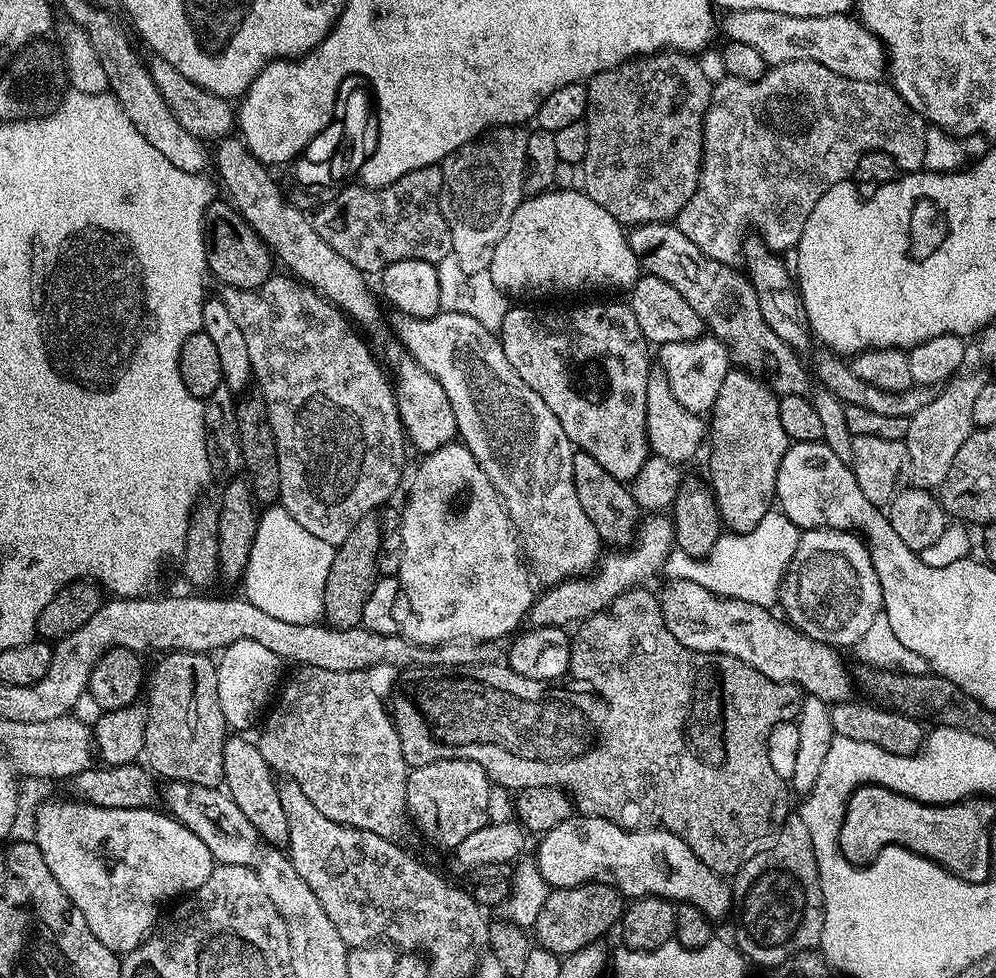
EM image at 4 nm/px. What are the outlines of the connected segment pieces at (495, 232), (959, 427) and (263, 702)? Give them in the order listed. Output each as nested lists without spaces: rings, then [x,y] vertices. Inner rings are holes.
[[[501,126],[485,132],[479,140],[454,150],[440,164],[442,170],[442,186],[440,188],[440,205],[442,214],[450,226],[452,239],[452,255],[458,266],[466,270],[466,274],[487,273],[490,262],[494,258],[494,250],[498,242],[502,242],[502,234],[506,234],[506,226],[510,226],[510,218],[514,218],[514,210],[518,210],[521,200],[525,199],[524,169],[528,163],[526,158],[526,142],[528,132],[520,126]]]
[[[964,375],[953,377],[930,403],[909,417],[905,444],[910,454],[909,479],[913,487],[937,489],[949,473],[959,447],[974,430],[974,399],[980,387],[972,377]]]
[[[249,639],[232,643],[230,647],[221,651],[220,656],[222,658],[219,657],[216,669],[218,698],[226,725],[233,731],[246,732],[257,719],[257,722],[261,719],[271,705],[284,676],[284,673],[282,674],[284,662],[266,646]]]

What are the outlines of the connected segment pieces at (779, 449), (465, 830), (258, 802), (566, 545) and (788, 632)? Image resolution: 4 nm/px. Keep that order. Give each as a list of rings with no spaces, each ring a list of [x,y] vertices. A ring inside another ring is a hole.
[[[733,367],[726,374],[718,390],[718,398],[714,398],[714,406],[710,413],[710,444],[712,453],[708,456],[708,476],[712,479],[710,491],[716,500],[716,508],[720,512],[723,527],[728,532],[749,532],[762,522],[768,512],[773,511],[776,495],[776,479],[778,466],[782,466],[782,458],[790,443],[786,430],[782,430],[782,421],[778,415],[780,397],[773,392],[759,375],[745,372]]]
[[[439,760],[412,768],[406,786],[407,815],[420,827],[424,836],[433,836],[442,847],[455,850],[462,838],[470,838],[474,830],[489,823],[488,803],[494,785],[478,766],[469,760]]]
[[[232,734],[227,737],[223,755],[224,781],[228,797],[236,803],[238,810],[250,818],[250,826],[258,830],[261,841],[265,845],[273,844],[273,849],[284,850],[288,846],[290,825],[286,822],[286,814],[282,811],[282,798],[278,787],[277,777],[272,768],[262,758],[259,743],[252,744],[240,734]]]
[[[443,310],[438,315],[429,318],[429,320],[403,315],[398,320],[395,335],[400,343],[411,352],[413,358],[430,375],[438,378],[442,390],[446,390],[446,398],[450,398],[450,406],[454,406],[454,418],[456,419],[456,430],[459,439],[464,447],[470,450],[470,454],[474,454],[474,462],[478,462],[478,466],[482,466],[486,478],[490,478],[494,490],[503,500],[504,509],[508,511],[508,517],[512,520],[513,528],[516,529],[522,556],[530,569],[531,575],[537,581],[540,579],[544,586],[560,584],[564,580],[577,576],[589,575],[601,559],[602,551],[600,552],[600,548],[602,549],[602,541],[598,530],[594,530],[594,522],[590,522],[590,518],[586,518],[586,510],[582,510],[582,502],[578,502],[578,490],[574,490],[574,454],[577,449],[574,447],[571,438],[566,434],[566,430],[562,430],[562,422],[558,422],[556,415],[550,411],[550,406],[546,406],[546,402],[542,402],[542,398],[538,398],[538,394],[534,390],[530,390],[530,386],[526,386],[526,382],[522,382],[522,378],[518,378],[514,366],[510,366],[510,362],[506,362],[506,354],[500,345],[499,335],[486,330],[486,326],[482,326],[482,322],[477,322],[476,319],[470,318],[466,314],[454,314]]]
[[[673,579],[665,584],[665,588],[659,589],[658,592],[660,613],[664,615],[664,625],[670,630],[670,634],[674,634],[674,638],[678,638],[678,642],[682,642],[682,646],[695,652],[730,654],[754,666],[754,670],[766,674],[766,678],[774,678],[774,682],[796,684],[804,689],[807,695],[822,698],[822,702],[830,706],[853,699],[854,684],[850,679],[850,668],[844,665],[844,660],[840,657],[843,655],[831,644],[810,639],[799,628],[785,623],[779,615],[776,617],[775,611],[750,602],[732,600],[728,596],[716,596],[710,590],[706,590],[706,586],[698,586],[698,582]]]

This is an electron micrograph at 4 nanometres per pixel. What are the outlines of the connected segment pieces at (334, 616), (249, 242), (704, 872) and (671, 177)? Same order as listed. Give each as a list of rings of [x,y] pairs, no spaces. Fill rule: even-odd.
[[[373,514],[362,518],[354,530],[350,530],[346,542],[335,545],[334,562],[330,562],[330,574],[326,574],[323,619],[329,628],[359,628],[362,610],[366,610],[366,598],[374,590],[378,573],[376,563],[382,546],[381,517]]]
[[[224,198],[213,199],[204,215],[204,249],[208,272],[230,288],[261,288],[273,275],[271,248],[249,224],[237,208]]]
[[[573,814],[568,820],[539,837],[540,849],[534,854],[534,861],[541,877],[552,888],[573,888],[579,884],[599,882],[608,884],[628,898],[660,896],[681,904],[693,904],[707,914],[709,920],[719,921],[719,916],[728,916],[732,910],[732,890],[729,881],[718,875],[706,862],[694,854],[694,850],[680,836],[665,832],[663,828],[625,830],[597,816]]]
[[[665,50],[599,72],[586,87],[588,108],[584,120],[590,130],[590,150],[586,150],[582,165],[582,190],[622,226],[675,221],[700,181],[704,116],[712,101],[714,84],[702,74],[699,59],[687,52]]]

